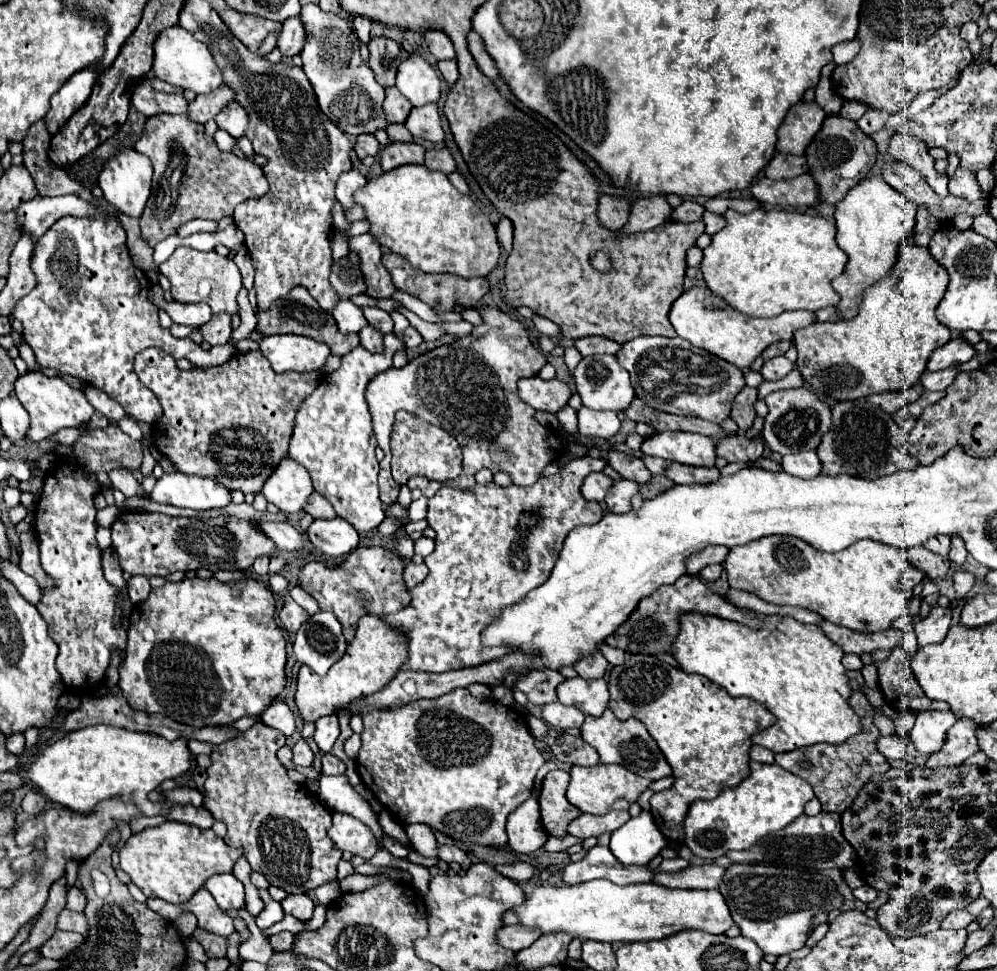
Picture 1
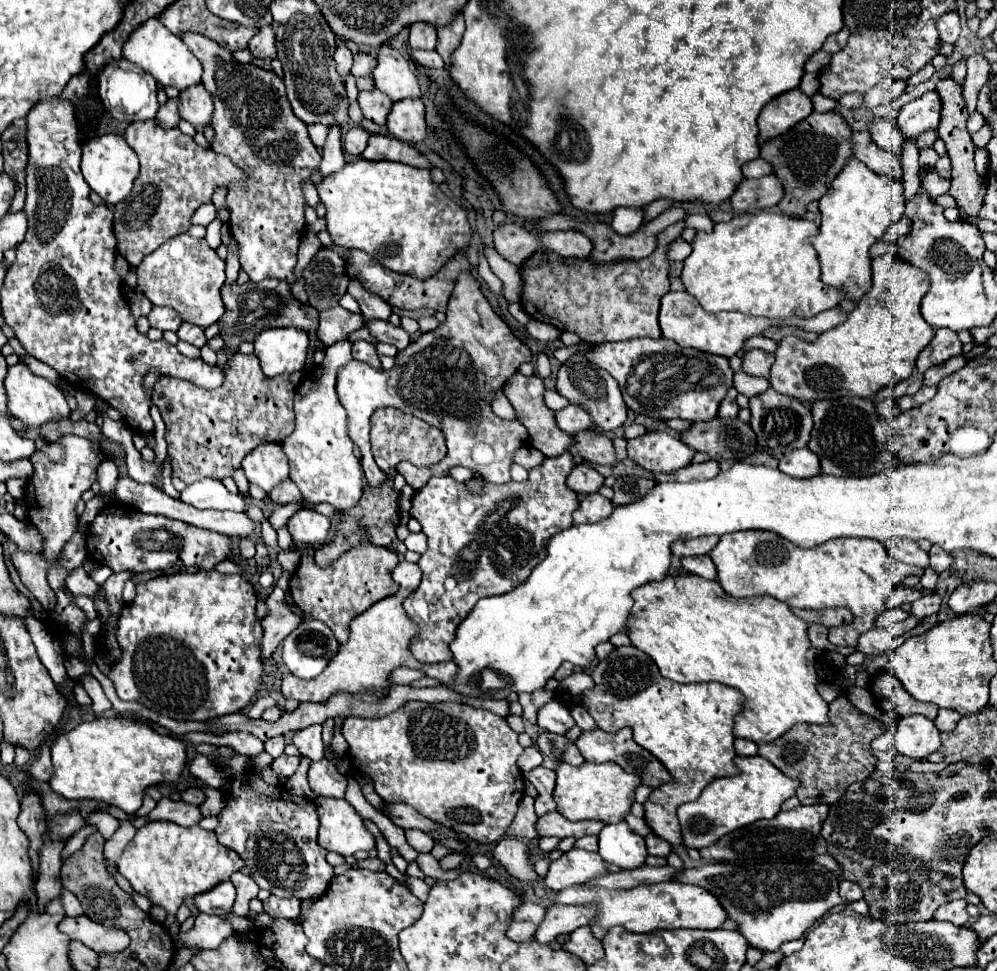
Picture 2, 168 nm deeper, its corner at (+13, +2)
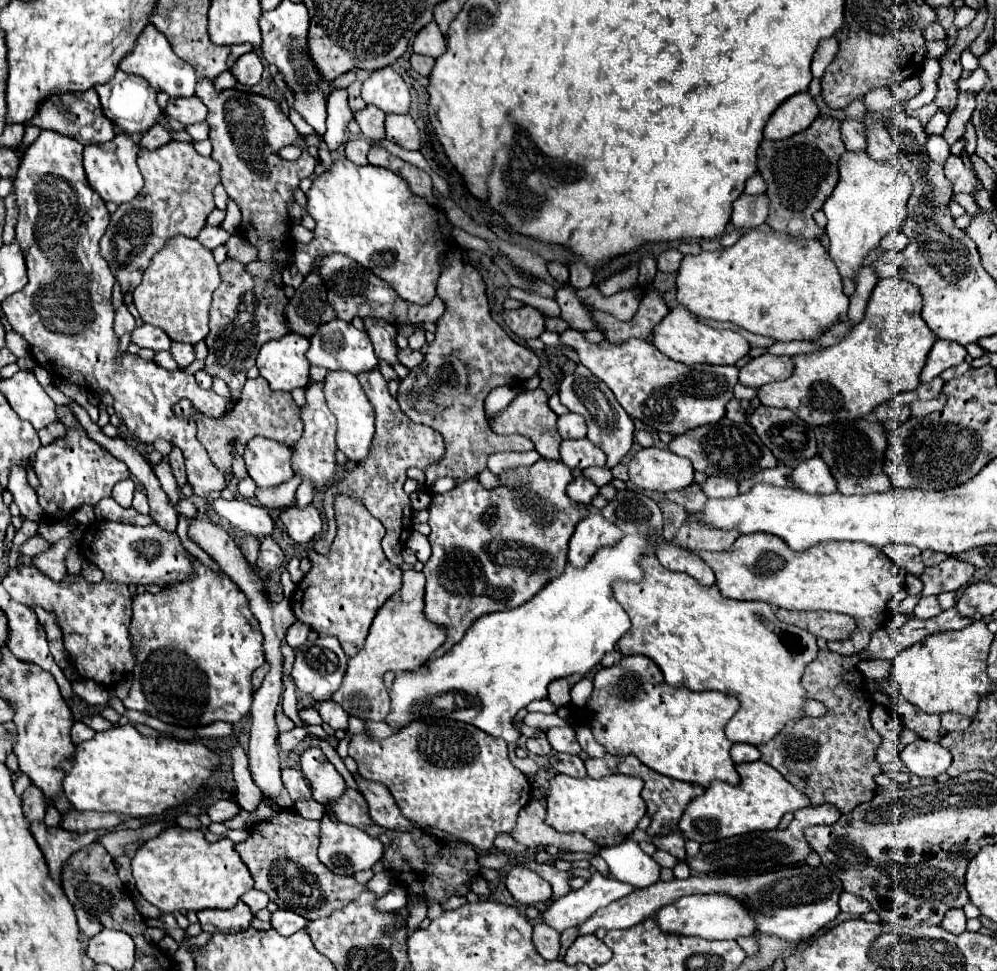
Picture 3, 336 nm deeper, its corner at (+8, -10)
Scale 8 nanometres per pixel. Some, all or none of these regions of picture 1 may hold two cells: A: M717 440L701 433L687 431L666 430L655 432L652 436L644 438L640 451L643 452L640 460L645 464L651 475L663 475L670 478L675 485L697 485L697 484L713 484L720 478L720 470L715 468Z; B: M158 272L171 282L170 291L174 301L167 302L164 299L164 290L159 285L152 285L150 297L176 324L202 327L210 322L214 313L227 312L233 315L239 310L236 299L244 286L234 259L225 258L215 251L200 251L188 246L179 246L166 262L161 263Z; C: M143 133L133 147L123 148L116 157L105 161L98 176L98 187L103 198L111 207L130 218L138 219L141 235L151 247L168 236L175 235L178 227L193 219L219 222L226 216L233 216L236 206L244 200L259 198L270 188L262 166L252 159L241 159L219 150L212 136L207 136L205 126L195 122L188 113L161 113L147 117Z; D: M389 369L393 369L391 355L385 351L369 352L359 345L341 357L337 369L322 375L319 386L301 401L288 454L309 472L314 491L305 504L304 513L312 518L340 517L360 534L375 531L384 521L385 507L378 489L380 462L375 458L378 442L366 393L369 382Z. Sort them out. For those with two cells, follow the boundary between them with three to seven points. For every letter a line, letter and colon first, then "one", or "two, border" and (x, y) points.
A: two, border (643, 455), (657, 456), (688, 465), (714, 467)
B: two, border (174, 301), (203, 301), (214, 312)
C: two, border (134, 146), (138, 152), (148, 159), (153, 170), (150, 193), (139, 219)
D: two, border (314, 491), (320, 493), (332, 505), (338, 516)

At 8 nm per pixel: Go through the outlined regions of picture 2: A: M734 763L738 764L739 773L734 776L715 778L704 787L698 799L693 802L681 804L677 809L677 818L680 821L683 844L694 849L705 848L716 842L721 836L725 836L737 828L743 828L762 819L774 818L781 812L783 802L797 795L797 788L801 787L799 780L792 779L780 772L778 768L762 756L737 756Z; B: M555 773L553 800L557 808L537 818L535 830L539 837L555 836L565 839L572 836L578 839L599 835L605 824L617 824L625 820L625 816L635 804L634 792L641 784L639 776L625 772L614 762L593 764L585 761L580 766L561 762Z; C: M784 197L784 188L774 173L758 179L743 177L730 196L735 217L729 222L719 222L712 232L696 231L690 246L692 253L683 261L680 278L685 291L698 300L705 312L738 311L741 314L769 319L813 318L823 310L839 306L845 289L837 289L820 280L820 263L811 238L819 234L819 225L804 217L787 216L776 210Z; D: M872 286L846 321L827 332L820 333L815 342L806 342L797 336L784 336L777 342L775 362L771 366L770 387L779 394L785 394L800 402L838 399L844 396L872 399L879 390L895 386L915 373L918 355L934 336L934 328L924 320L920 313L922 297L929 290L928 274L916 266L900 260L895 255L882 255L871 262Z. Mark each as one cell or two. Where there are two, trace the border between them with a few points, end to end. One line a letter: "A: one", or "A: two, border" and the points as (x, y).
A: one
B: two, border (555, 811), (570, 820), (597, 819), (604, 824)
C: two, border (775, 209), (766, 208), (755, 212), (735, 214)
D: one

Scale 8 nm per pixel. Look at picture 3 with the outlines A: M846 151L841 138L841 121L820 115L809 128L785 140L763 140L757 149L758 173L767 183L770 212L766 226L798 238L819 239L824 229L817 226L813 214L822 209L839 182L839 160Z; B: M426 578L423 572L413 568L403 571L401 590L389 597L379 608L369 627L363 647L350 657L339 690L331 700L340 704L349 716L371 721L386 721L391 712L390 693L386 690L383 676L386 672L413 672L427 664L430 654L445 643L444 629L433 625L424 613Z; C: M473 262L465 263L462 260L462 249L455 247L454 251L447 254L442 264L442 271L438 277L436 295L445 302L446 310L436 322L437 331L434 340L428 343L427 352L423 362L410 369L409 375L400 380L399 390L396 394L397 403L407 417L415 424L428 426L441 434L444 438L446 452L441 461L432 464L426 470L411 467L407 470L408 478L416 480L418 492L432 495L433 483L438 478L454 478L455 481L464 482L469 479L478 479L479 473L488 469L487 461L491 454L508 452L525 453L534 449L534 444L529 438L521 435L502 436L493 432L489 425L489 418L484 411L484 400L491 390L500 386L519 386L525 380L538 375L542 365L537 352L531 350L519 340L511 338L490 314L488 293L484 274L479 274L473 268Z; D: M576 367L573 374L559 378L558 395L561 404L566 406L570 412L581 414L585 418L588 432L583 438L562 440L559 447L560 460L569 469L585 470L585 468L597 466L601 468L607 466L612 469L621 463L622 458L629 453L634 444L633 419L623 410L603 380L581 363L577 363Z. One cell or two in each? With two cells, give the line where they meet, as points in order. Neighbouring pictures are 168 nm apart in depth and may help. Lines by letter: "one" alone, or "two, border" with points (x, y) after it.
A: one
B: one
C: one
D: two, border (586, 436), (605, 454), (606, 465)

